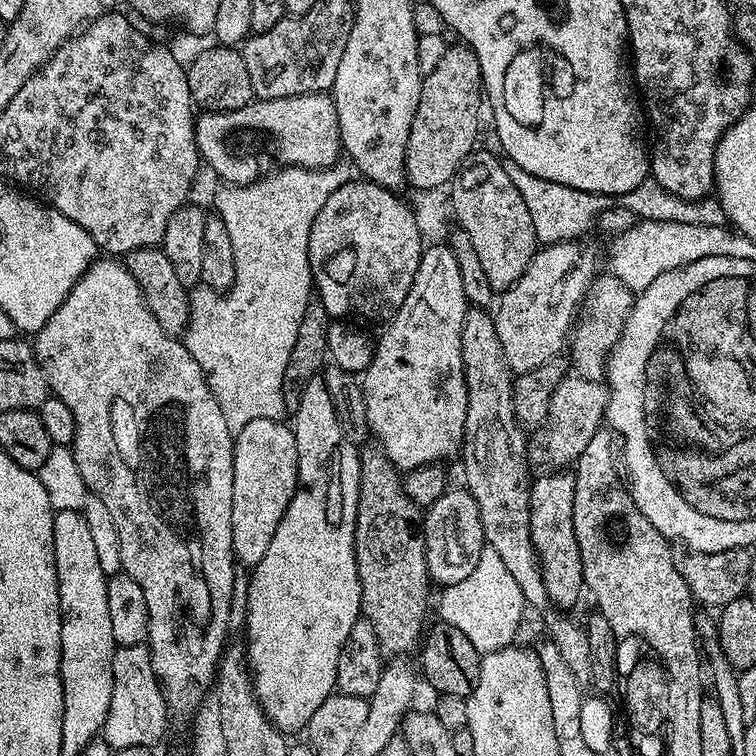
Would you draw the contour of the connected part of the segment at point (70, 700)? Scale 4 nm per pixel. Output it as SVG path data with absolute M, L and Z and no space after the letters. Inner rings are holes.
M56 512L52 518L52 533L62 618L62 742L65 749L79 750L103 733L106 714L110 710L110 694L114 694L114 654L118 645L114 642L110 609L106 603L108 577L98 562L98 553L83 512Z

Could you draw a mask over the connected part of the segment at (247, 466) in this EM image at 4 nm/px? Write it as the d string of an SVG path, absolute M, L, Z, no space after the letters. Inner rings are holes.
M254 418L234 436L234 506L232 507L232 554L241 564L255 566L262 562L278 522L297 499L298 446L296 433L280 420Z

